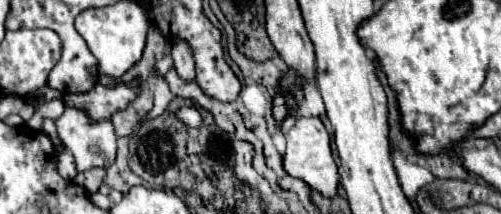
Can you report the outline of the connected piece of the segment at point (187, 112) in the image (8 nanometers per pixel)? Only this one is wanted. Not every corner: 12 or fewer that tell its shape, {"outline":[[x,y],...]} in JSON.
{"outline":[[194,106],[176,112],[184,124],[198,126],[202,116]]}

